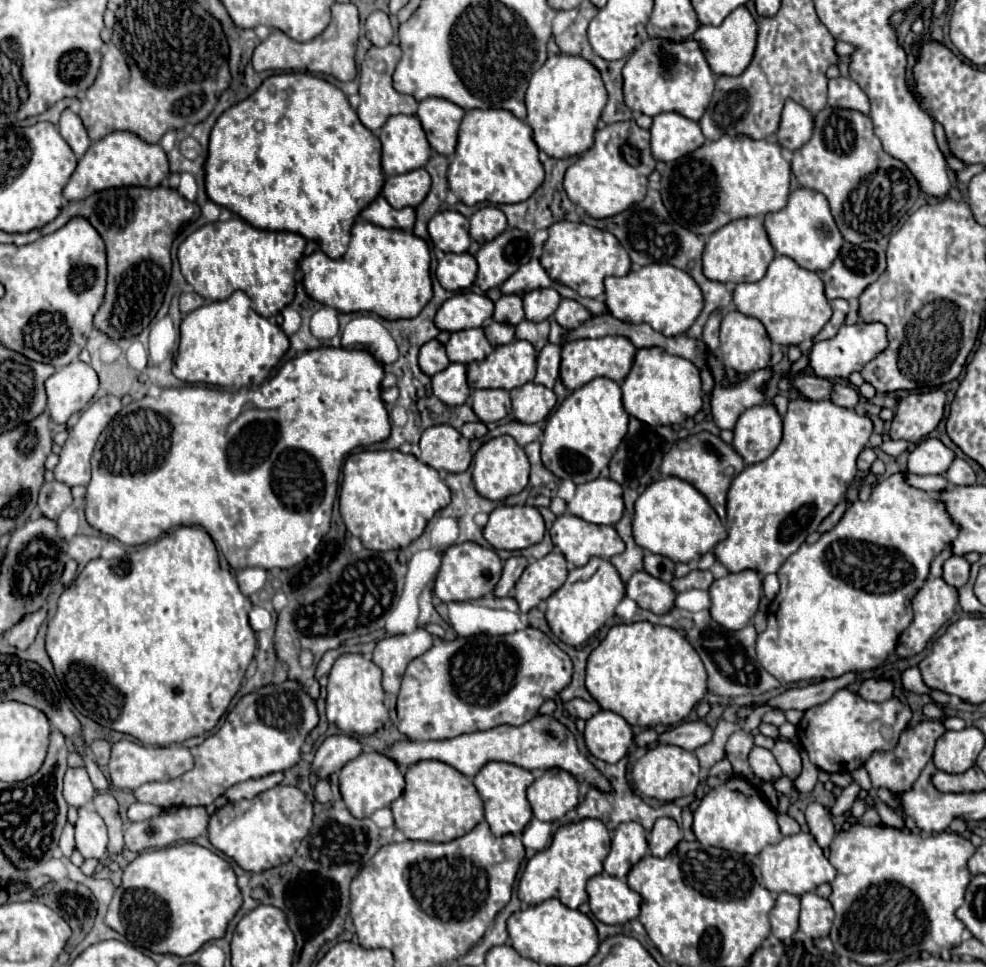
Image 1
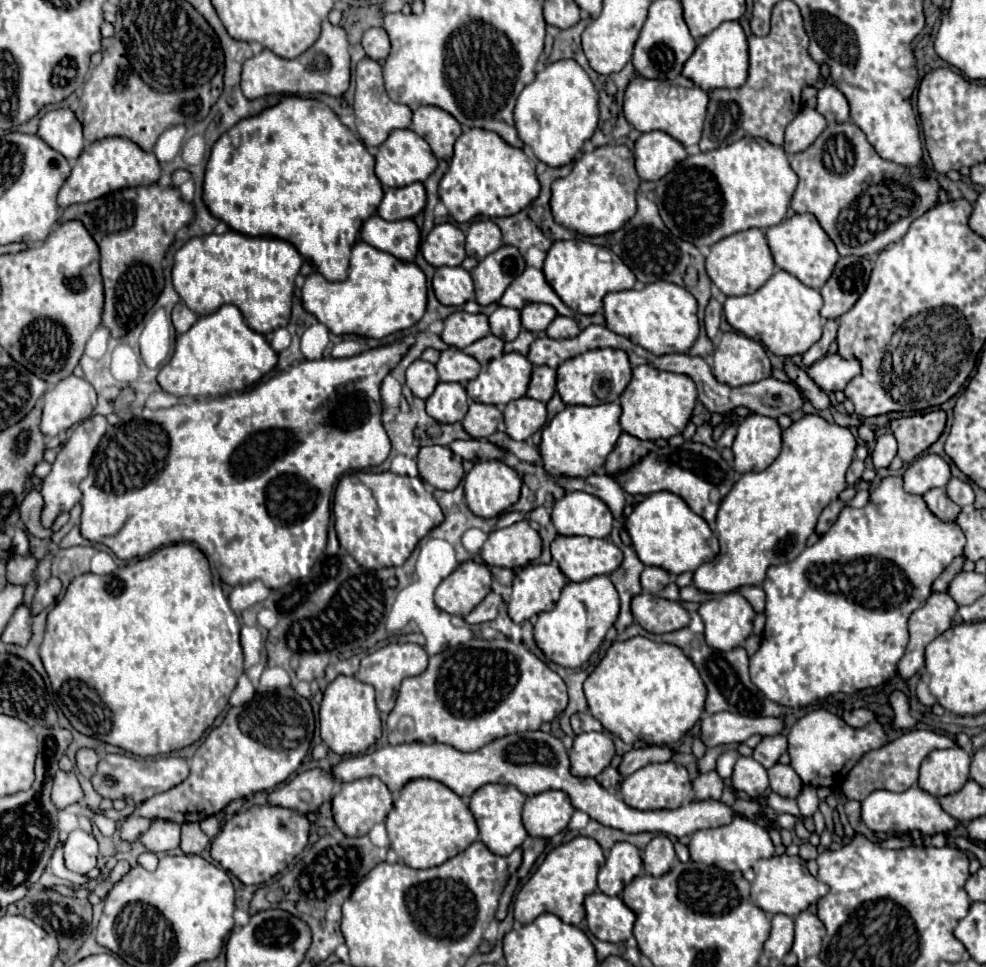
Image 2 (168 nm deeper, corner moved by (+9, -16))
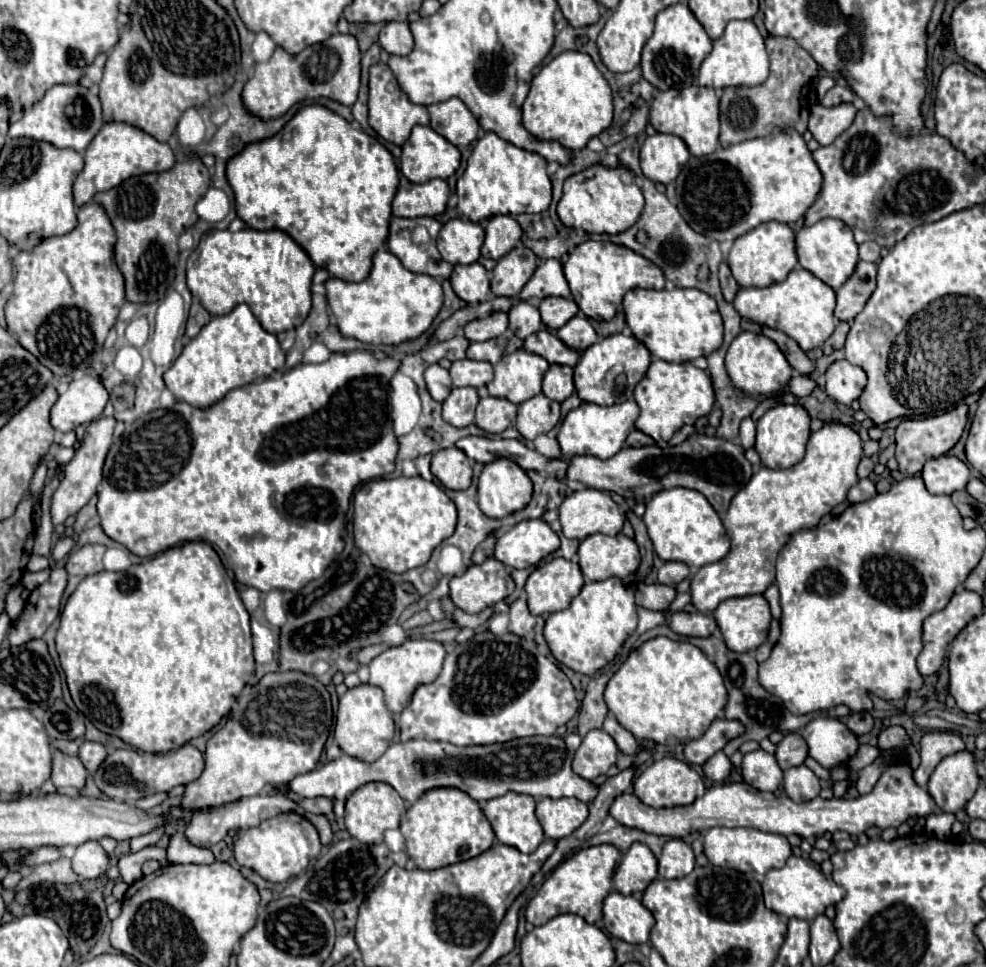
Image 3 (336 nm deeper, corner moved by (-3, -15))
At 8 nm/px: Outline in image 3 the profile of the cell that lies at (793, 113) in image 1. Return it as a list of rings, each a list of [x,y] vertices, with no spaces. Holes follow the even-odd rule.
[[[818,103],[810,109],[808,129],[820,145],[828,145],[852,125],[856,111],[854,103],[840,103],[836,107],[822,107]]]

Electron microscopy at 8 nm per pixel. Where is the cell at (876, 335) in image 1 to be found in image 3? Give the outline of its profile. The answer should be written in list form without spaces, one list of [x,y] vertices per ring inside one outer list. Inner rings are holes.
[[[848,361],[832,363],[824,375],[824,389],[828,397],[834,399],[836,403],[850,405],[854,399],[860,397],[864,387],[866,387],[864,371]]]

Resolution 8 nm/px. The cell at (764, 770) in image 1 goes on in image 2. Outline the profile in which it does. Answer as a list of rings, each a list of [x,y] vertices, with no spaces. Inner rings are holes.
[[[740,756],[736,760],[736,766],[734,766],[732,784],[734,784],[734,788],[744,790],[748,796],[758,798],[768,788],[766,768],[762,764],[758,764],[754,758]]]

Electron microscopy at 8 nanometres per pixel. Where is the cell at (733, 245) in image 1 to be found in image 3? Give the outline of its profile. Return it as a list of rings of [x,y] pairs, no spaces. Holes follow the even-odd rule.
[[[778,221],[762,223],[734,241],[734,247],[726,261],[732,269],[734,279],[742,287],[768,287],[772,283],[784,281],[788,273],[798,267],[794,231],[786,223],[778,223]]]

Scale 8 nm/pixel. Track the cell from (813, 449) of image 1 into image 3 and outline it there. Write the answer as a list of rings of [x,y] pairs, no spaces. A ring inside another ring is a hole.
[[[826,423],[820,431],[814,431],[808,439],[806,445],[806,455],[800,463],[788,469],[770,469],[762,467],[758,473],[752,475],[752,479],[734,495],[730,509],[724,519],[726,533],[730,537],[730,553],[726,559],[718,563],[710,563],[700,567],[690,583],[690,597],[692,605],[704,613],[704,611],[714,611],[722,601],[730,597],[746,597],[746,595],[756,595],[764,593],[776,579],[776,557],[780,547],[788,541],[788,537],[804,527],[814,527],[826,513],[830,513],[838,503],[846,501],[848,489],[856,485],[856,467],[862,457],[862,439],[860,435],[850,429],[848,425],[842,423]]]

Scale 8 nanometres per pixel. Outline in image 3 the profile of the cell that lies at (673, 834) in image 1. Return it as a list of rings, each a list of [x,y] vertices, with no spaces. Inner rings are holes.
[[[670,839],[664,845],[662,855],[658,859],[658,877],[680,879],[680,877],[686,877],[694,869],[694,865],[696,865],[696,859],[694,859],[692,847],[682,839]]]

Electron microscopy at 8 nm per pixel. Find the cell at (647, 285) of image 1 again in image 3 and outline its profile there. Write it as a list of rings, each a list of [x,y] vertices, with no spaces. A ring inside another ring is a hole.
[[[632,289],[624,297],[626,323],[654,357],[670,363],[686,363],[700,355],[710,355],[722,345],[724,325],[716,301],[698,289]]]

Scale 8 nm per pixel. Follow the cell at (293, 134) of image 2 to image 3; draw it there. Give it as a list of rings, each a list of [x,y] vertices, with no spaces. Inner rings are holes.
[[[308,105],[308,107],[302,107],[294,115],[294,119],[284,127],[284,131],[280,131],[280,135],[274,135],[272,139],[266,139],[264,143],[250,143],[248,147],[244,147],[242,153],[232,157],[228,161],[228,167],[226,167],[226,177],[228,177],[228,183],[234,191],[236,213],[248,227],[260,229],[260,231],[280,229],[280,231],[288,233],[308,253],[314,267],[328,267],[328,273],[332,277],[338,277],[338,279],[344,279],[344,281],[364,281],[370,275],[372,255],[388,241],[388,223],[390,223],[390,217],[392,217],[392,199],[394,199],[396,187],[398,187],[398,169],[396,169],[396,163],[394,163],[394,157],[382,143],[378,143],[378,139],[370,137],[368,133],[364,133],[360,129],[354,129],[346,119],[328,111],[322,105]]]

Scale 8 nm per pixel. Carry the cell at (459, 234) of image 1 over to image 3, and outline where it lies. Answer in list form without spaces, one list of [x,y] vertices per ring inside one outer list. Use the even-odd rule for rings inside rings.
[[[450,219],[438,235],[438,251],[450,265],[470,265],[478,261],[484,243],[484,229],[466,219]]]

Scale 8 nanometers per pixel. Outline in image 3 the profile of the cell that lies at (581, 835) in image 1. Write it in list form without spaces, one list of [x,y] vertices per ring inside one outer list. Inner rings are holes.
[[[596,845],[574,853],[570,859],[560,863],[552,875],[544,881],[540,891],[530,899],[526,907],[526,921],[532,925],[544,925],[556,915],[574,913],[584,917],[588,923],[602,919],[602,901],[612,891],[612,875],[620,861],[620,851],[612,845]]]

